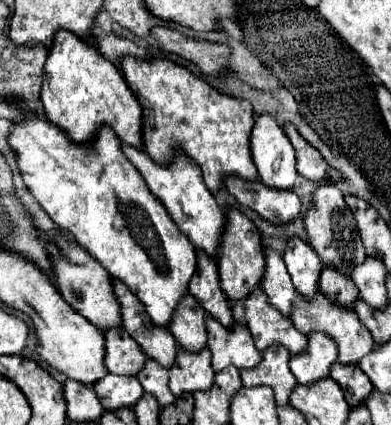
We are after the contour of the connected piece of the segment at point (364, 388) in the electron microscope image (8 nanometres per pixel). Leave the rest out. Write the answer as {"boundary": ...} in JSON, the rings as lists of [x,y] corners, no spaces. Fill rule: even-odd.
{"boundary":[[[335,361],[331,365],[329,377],[335,379],[339,383],[339,387],[345,393],[345,399],[351,407],[361,405],[365,401],[365,397],[373,391],[373,385],[369,381],[369,377],[359,369],[359,365],[349,363],[349,365],[341,365],[339,361]]]}

